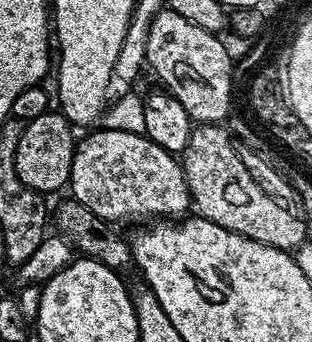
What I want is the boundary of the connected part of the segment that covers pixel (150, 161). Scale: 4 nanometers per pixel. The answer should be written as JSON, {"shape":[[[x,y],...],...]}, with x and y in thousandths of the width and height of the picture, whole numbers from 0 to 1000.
{"shape":[[[314,380],[269,406],[263,398],[240,421],[224,579],[346,646],[446,640],[455,629],[587,635],[603,626],[615,588],[599,520],[587,515],[583,474],[551,444],[516,436],[516,424],[465,392]]]}

